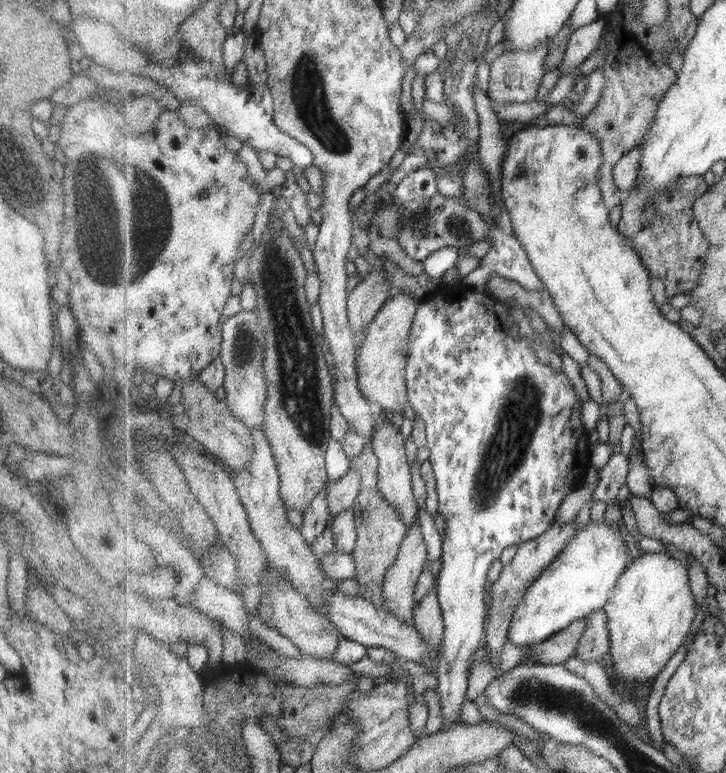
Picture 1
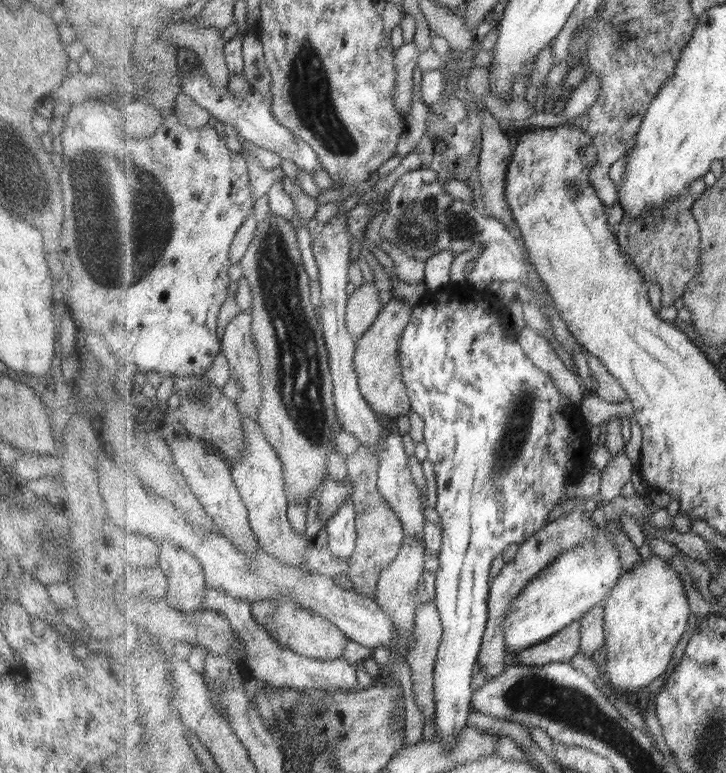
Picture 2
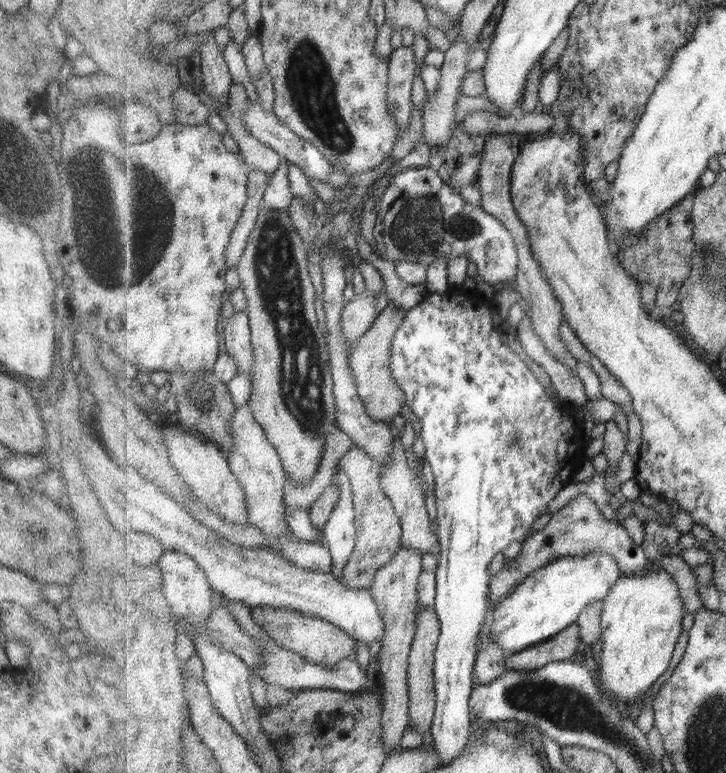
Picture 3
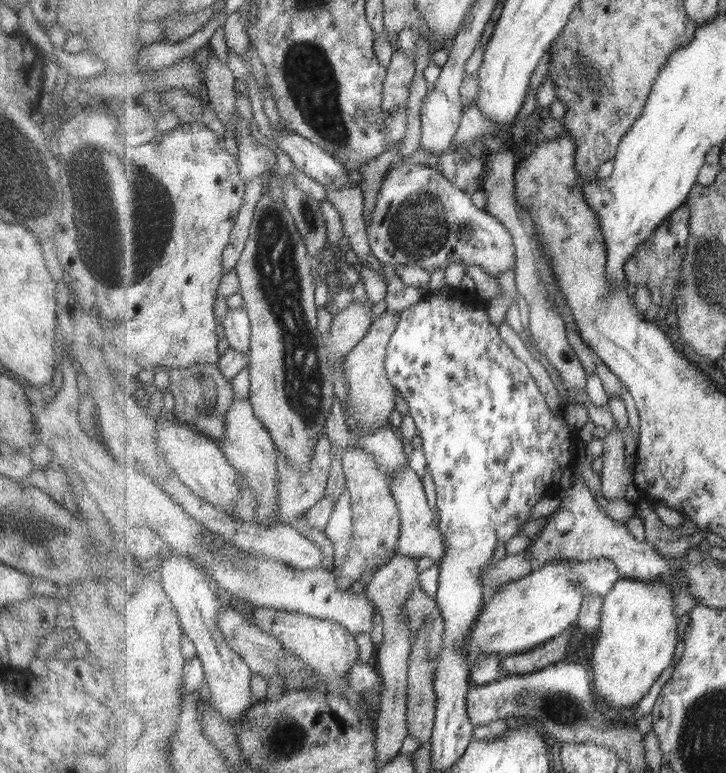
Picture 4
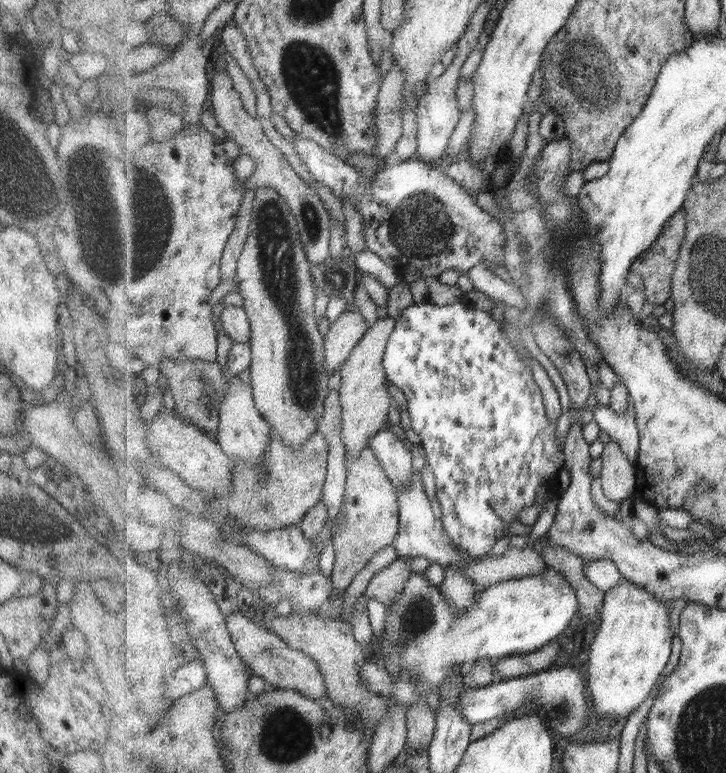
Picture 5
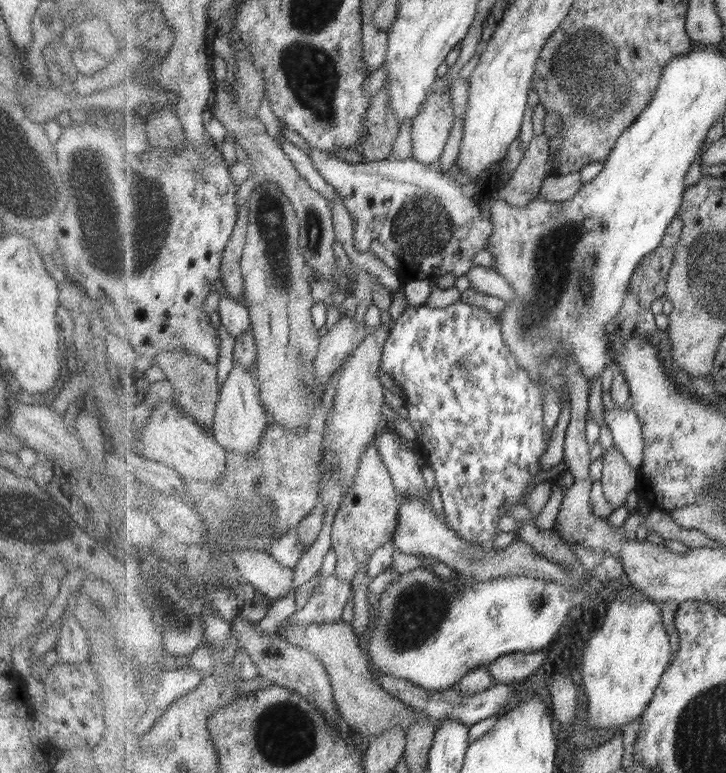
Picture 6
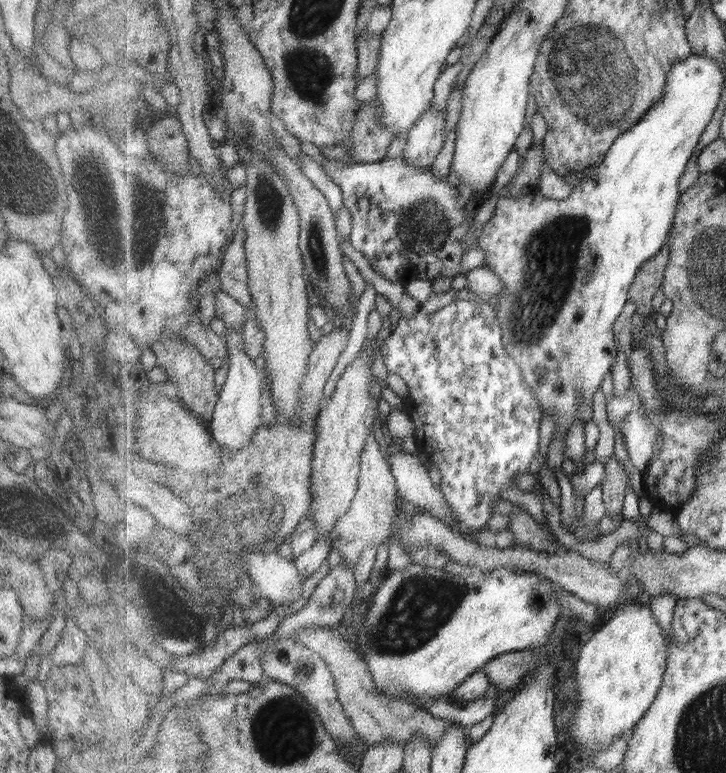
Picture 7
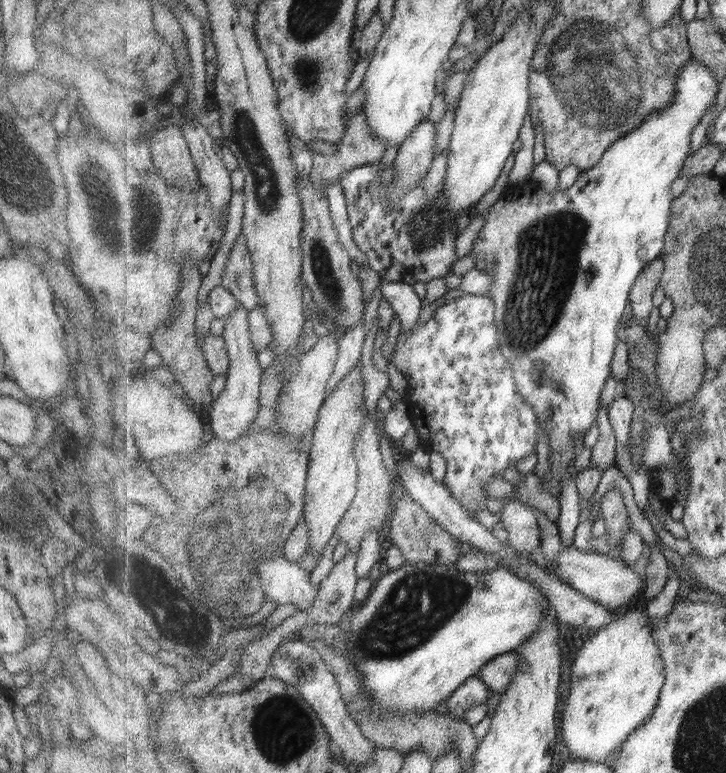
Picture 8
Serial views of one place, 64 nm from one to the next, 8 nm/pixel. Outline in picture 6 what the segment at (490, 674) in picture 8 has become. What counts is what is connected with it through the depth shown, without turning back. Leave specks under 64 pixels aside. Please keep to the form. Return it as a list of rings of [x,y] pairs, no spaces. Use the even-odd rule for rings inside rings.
[[[545,649],[534,653],[513,653],[498,658],[489,666],[496,683],[513,685],[525,682],[529,676],[541,670],[547,658],[549,652]]]

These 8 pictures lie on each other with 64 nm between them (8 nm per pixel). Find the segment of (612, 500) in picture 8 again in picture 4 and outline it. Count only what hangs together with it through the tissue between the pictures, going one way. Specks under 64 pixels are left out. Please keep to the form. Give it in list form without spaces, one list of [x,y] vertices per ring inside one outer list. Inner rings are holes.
[[[619,429],[607,432],[601,458],[604,461],[600,473],[602,494],[609,499],[624,498],[627,486],[631,482],[635,485],[635,472],[627,467],[626,442]]]

